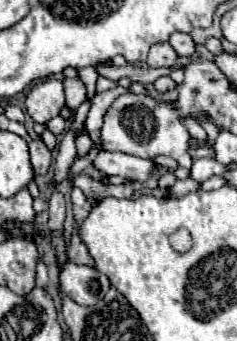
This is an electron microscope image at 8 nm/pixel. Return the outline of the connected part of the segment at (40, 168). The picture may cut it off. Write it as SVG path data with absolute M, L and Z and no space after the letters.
M38 138L32 140L30 144L30 160L32 160L32 168L36 174L46 174L50 164L52 164L52 152L48 150L48 146Z

